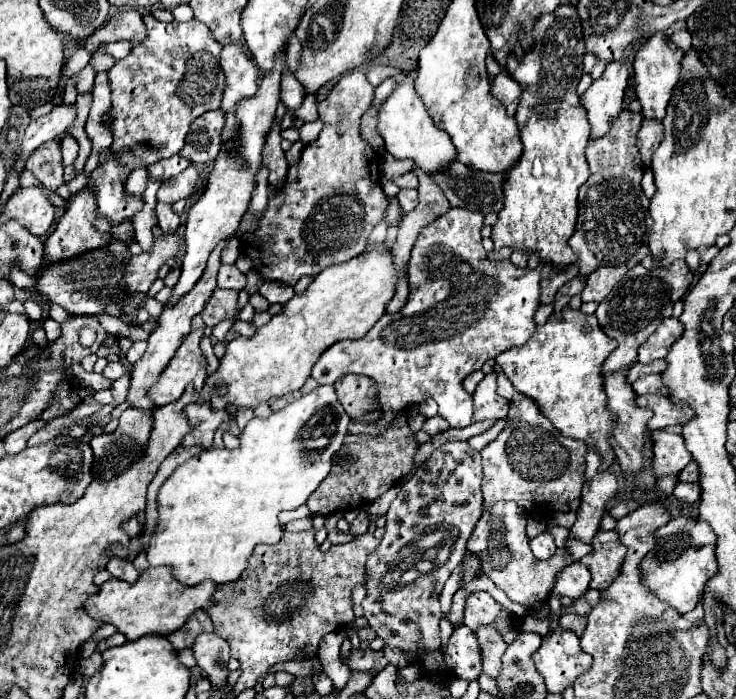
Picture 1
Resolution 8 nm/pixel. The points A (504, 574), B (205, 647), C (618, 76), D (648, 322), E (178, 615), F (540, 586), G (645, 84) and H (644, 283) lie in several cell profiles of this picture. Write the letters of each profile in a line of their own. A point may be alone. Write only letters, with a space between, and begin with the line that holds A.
A F
B
C
D H
E
G

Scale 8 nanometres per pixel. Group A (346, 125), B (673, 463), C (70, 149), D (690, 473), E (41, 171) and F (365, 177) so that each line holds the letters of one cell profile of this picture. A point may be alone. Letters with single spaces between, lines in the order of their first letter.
A F
B
C
D
E

